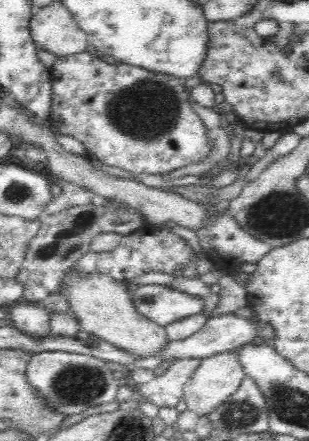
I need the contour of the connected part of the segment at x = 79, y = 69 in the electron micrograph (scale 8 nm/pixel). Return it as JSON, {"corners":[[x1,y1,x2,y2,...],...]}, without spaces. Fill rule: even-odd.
{"corners":[[86,50,58,57,50,71,53,88,48,120,51,125,58,127,62,135,72,135,78,139,90,159,124,169,132,175,162,175,190,163,203,161,212,150,209,130,190,104,190,89,174,76,152,73,152,70,124,62,115,65]]}

